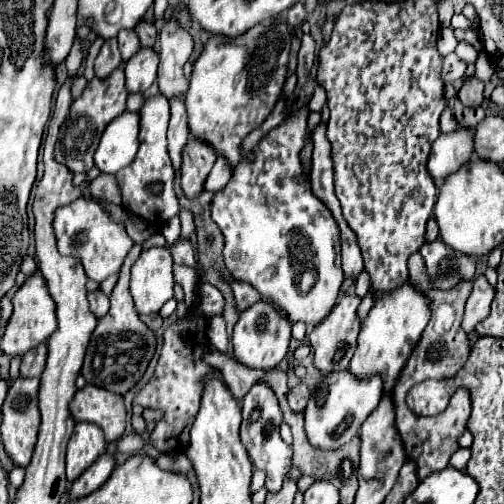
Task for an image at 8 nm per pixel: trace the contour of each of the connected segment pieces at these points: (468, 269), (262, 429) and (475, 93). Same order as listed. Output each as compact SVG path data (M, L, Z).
M435 240L431 244L425 242L419 254L425 260L427 276L439 290L449 290L463 280L475 278L475 260L451 250L441 240Z
M255 384L243 400L243 422L241 422L241 442L247 448L249 460L255 470L263 470L267 474L265 488L269 492L279 492L283 486L283 480L289 474L291 468L291 446L285 444L279 436L279 424L283 420L283 414L279 410L277 398L273 390L267 384Z
M467 78L463 88L459 90L459 100L467 108L477 108L483 102L483 82L477 78Z

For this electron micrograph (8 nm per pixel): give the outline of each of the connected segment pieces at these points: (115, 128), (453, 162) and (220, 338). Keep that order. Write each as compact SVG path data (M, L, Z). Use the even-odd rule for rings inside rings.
M123 112L107 126L95 152L95 166L103 174L117 174L129 166L137 154L139 116L135 112Z
M457 128L451 134L441 134L431 150L427 170L441 184L449 174L457 172L473 156L473 130Z
M211 316L209 326L207 326L207 338L209 338L211 346L221 350L223 354L227 352L229 340L227 340L227 334L225 334L225 320L221 316Z

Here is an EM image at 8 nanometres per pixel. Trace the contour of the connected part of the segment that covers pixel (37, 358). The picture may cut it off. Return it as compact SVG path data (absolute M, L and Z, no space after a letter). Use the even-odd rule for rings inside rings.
M39 344L31 352L27 352L23 356L23 362L21 362L21 376L25 376L25 378L41 376L43 368L45 368L45 358L47 358L47 346L45 344Z

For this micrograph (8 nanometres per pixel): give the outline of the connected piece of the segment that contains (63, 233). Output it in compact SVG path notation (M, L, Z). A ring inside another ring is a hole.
M77 198L75 202L55 210L53 220L55 236L57 236L57 248L63 256L73 256L81 260L87 278L95 282L103 282L107 276L117 274L127 252L131 250L133 242L127 236L127 232L111 220L111 216L97 204L93 198Z

